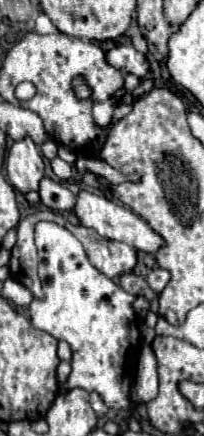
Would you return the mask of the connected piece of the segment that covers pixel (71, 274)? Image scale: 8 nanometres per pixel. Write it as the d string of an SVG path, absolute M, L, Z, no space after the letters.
M39 222L35 226L35 244L39 250L39 278L43 282L43 300L33 300L29 306L31 312L31 324L37 330L43 330L51 334L57 340L65 340L71 346L71 374L65 382L59 384L59 394L65 394L67 390L73 388L83 388L87 392L97 392L103 402L109 408L115 410L133 410L135 404L129 398L129 388L131 388L131 358L133 352L137 350L141 342L141 318L137 316L133 302L135 296L127 294L119 284L103 276L99 270L95 270L87 254L81 246L81 242L63 226L55 222Z

